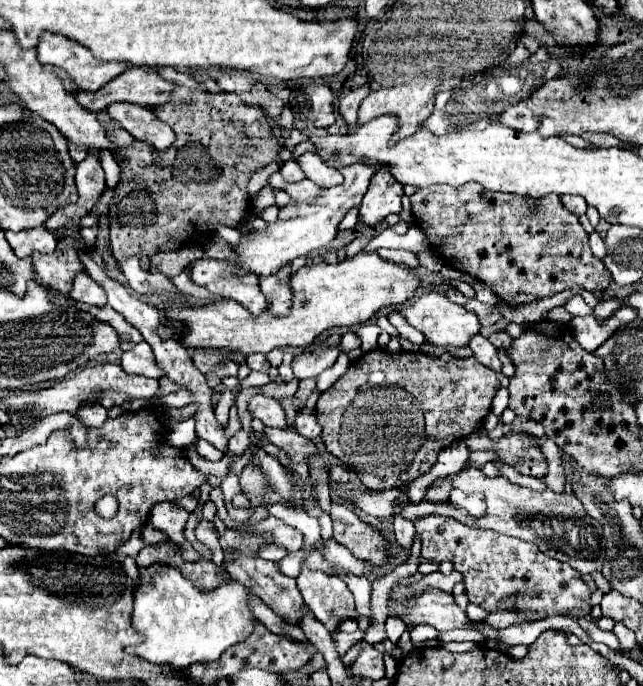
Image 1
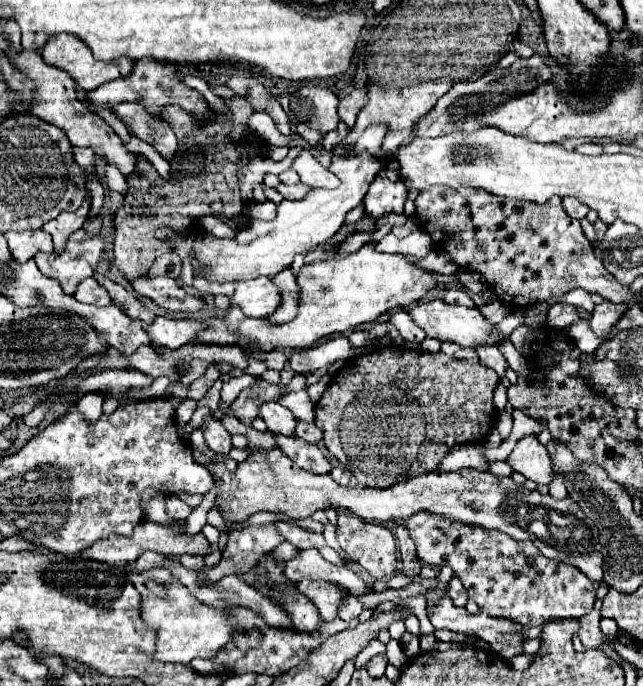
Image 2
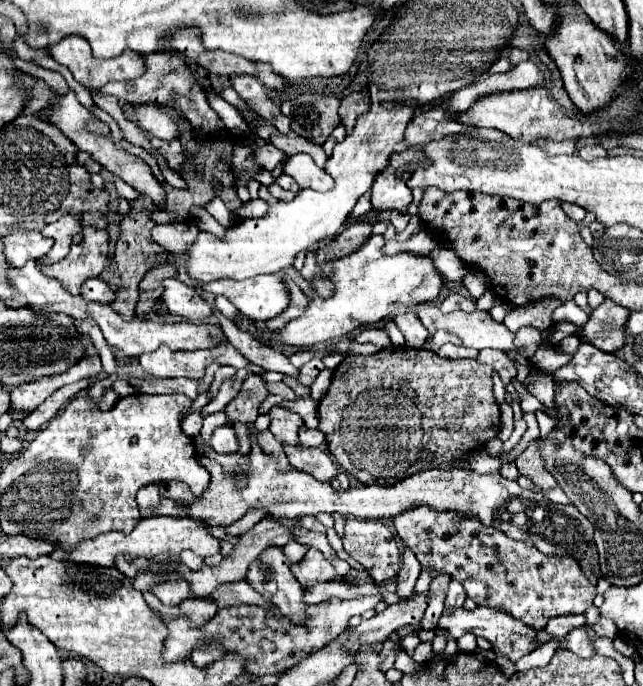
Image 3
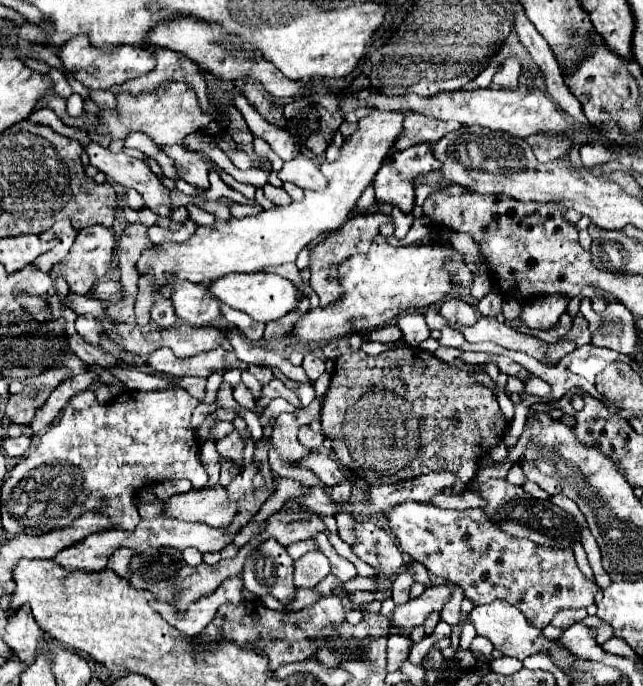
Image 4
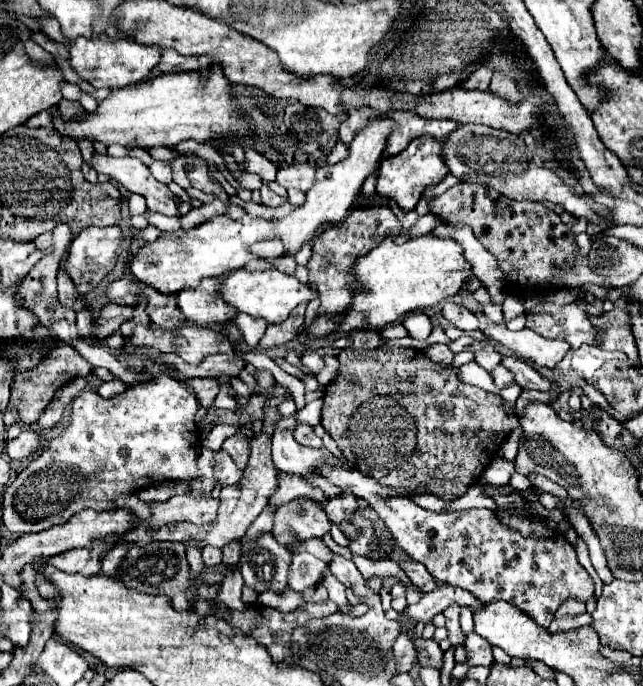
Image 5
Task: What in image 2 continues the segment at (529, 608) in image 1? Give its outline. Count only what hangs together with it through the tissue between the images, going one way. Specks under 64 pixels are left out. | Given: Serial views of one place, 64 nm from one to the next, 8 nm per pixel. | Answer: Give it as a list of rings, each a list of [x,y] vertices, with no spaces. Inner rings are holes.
[[[432,512],[412,514],[410,518],[400,520],[400,526],[404,526],[410,538],[414,540],[420,562],[434,568],[450,566],[454,576],[458,576],[464,588],[468,590],[470,600],[474,600],[490,616],[504,616],[516,620],[522,626],[540,626],[554,618],[580,618],[586,612],[590,612],[594,606],[596,600],[594,584],[576,566],[566,562],[556,562],[540,554],[540,550],[532,542],[516,542],[504,532],[484,530],[476,524],[460,524],[456,520],[436,516]]]

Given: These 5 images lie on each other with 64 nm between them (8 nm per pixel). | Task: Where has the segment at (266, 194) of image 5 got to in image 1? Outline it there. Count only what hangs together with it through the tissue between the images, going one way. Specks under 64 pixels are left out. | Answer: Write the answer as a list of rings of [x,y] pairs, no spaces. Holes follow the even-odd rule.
[[[300,180],[296,184],[288,184],[284,188],[284,192],[292,198],[292,200],[314,200],[318,196],[318,186],[314,186],[310,180]]]

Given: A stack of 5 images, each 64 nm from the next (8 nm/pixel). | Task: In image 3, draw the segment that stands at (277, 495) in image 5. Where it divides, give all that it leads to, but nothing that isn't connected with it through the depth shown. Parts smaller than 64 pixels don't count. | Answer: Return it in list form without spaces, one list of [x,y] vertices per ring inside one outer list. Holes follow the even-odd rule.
[[[255,510],[247,513],[242,519],[236,521],[230,526],[223,527],[224,531],[232,536],[239,536],[250,530],[255,524],[260,522],[268,513],[255,512]]]

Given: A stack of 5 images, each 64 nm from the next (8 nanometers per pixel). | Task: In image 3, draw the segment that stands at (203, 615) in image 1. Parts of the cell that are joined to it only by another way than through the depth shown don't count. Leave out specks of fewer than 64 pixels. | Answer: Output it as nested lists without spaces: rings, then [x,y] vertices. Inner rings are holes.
[[[164,618],[164,622],[170,630],[170,638],[166,640],[166,648],[164,648],[164,660],[168,662],[190,658],[192,650],[198,648],[200,640],[208,640],[206,630],[204,628],[192,630],[186,618],[176,618],[176,620]]]

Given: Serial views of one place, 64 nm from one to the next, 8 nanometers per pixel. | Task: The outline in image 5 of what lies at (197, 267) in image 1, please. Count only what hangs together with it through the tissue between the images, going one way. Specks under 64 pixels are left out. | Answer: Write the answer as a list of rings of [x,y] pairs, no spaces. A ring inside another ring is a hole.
[[[240,268],[236,272],[232,272],[222,286],[224,300],[228,300],[228,304],[236,306],[238,312],[246,312],[254,318],[264,318],[270,324],[278,324],[284,322],[288,318],[288,314],[300,304],[300,302],[310,302],[316,300],[318,294],[314,292],[314,288],[310,288],[308,284],[298,282],[296,276],[284,274],[276,268],[272,270],[264,270],[264,272],[248,272],[246,268]]]

